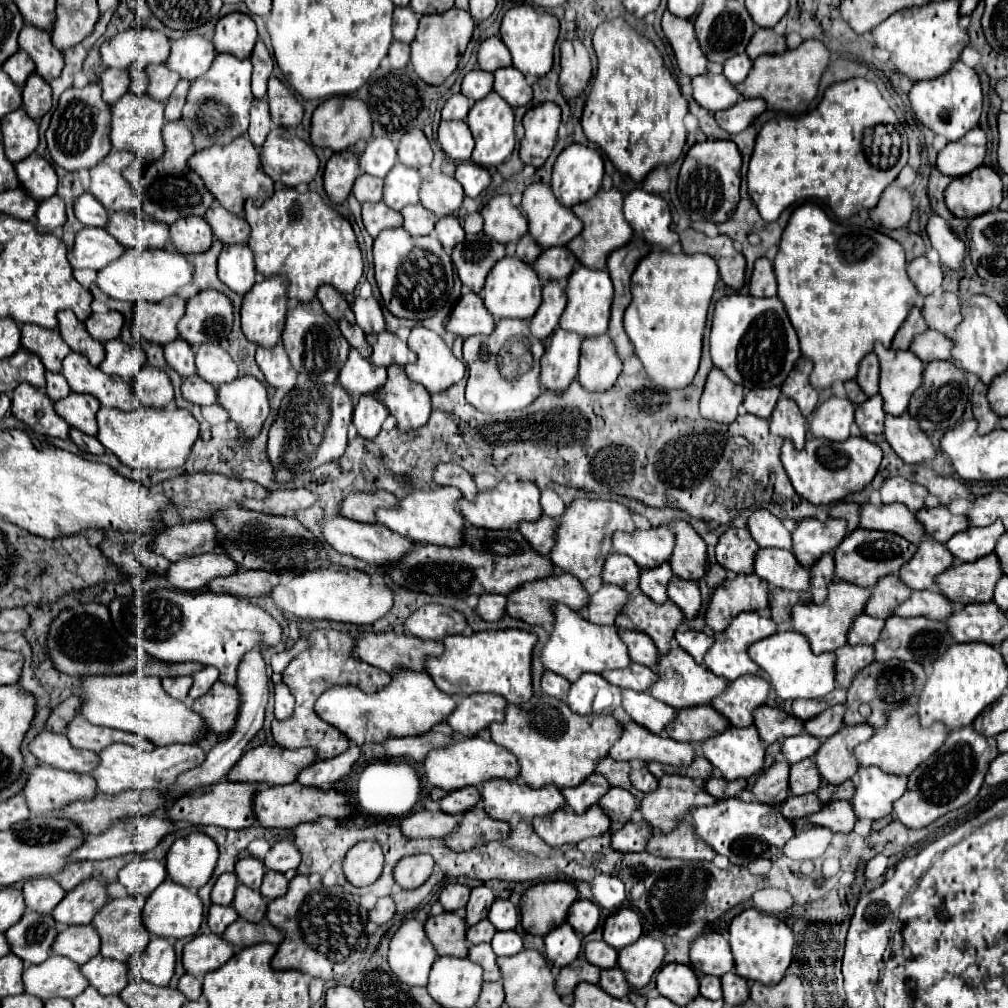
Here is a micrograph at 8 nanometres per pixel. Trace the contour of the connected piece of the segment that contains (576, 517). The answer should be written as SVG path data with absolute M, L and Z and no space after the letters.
M575 499L561 515L557 529L557 543L551 551L551 561L565 573L575 575L579 581L599 575L605 563L605 557L611 551L611 537L615 531L635 531L631 511L617 501L593 501L593 499Z

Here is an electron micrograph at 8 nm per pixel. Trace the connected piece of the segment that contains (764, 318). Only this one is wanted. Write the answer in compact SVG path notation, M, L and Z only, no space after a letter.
M739 293L721 297L715 303L709 341L715 367L745 389L781 387L795 361L801 357L795 329L777 297L759 299Z

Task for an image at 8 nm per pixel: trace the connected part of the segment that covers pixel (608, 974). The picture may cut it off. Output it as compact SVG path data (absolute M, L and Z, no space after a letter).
M619 967L603 969L603 971L601 971L599 985L601 985L603 991L607 991L609 995L613 995L613 997L617 997L617 999L623 999L623 997L629 993L629 983L625 981L623 971L621 971Z

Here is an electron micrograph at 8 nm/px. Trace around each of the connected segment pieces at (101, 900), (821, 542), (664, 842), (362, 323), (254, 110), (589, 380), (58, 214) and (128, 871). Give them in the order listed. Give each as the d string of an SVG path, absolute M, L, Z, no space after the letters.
M89 879L69 891L57 909L53 909L53 919L59 925L89 925L93 915L109 901L105 893L105 883Z
M829 517L827 521L803 519L793 535L793 551L797 561L811 569L823 553L831 553L847 535L847 525L841 519Z
M681 821L679 827L671 833L655 833L647 843L647 851L657 857L677 857L677 859L699 859L713 861L717 853L705 845L705 841L697 841L693 833L693 825Z
M375 297L369 299L355 299L351 303L351 309L355 313L357 325L369 335L369 333L381 333L385 329L385 319L383 319L383 311L381 305Z
M253 101L251 107L251 125L249 125L249 139L253 141L255 147L261 147L265 143L265 137L269 135L271 129L271 119L269 119L269 105L267 101Z
M607 333L583 339L577 381L587 391L607 391L617 381L621 365Z
M57 195L39 203L35 213L35 229L39 233L51 233L63 227L63 223L65 223L65 203Z
M139 857L125 865L119 871L119 883L127 887L129 895L143 895L149 897L167 877L165 865L155 859Z

